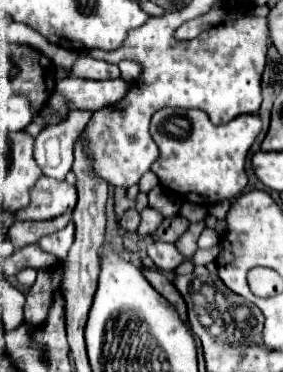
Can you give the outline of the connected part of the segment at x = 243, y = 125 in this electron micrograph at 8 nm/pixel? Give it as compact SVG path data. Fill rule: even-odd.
M160 109L150 123L150 135L160 149L152 171L168 189L176 189L186 201L210 207L218 201L232 201L248 185L246 155L262 131L258 115L238 115L226 125L214 125L200 109Z

